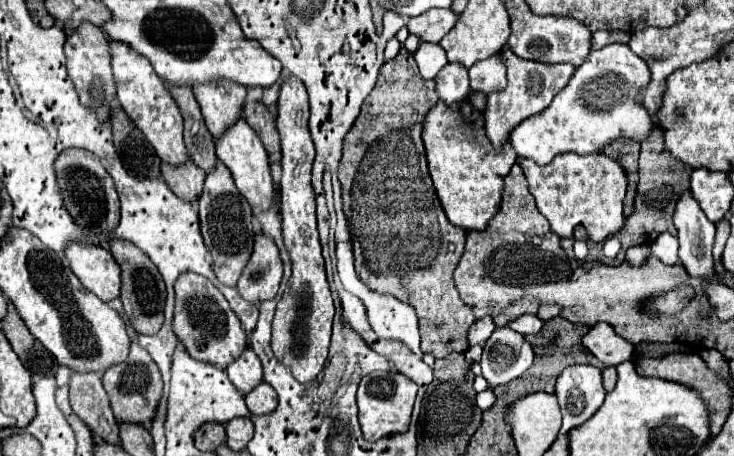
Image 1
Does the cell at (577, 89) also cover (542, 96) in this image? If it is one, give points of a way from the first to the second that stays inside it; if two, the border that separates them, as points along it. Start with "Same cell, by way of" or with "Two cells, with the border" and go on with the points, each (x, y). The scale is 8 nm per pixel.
Two cells, with the border (509, 140), (511, 131), (517, 125), (520, 125), (521, 121), (542, 113), (551, 105), (555, 95), (569, 84), (576, 68)

